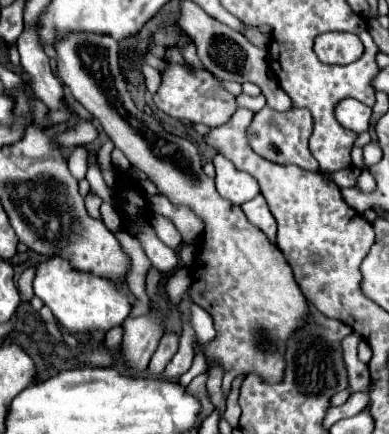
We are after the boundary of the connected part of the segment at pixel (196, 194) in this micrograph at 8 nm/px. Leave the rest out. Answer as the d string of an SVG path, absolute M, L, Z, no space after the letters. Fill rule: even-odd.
M69 32L57 36L57 76L103 126L115 148L125 152L131 166L143 170L173 204L185 204L203 218L207 248L201 248L197 256L197 280L193 280L191 298L215 320L217 338L205 346L207 360L215 358L235 374L257 372L271 384L281 382L285 342L301 326L307 312L307 300L293 278L293 270L281 250L245 218L241 206L233 206L217 194L215 182L201 168L197 146L187 138L165 132L153 116L137 110L119 72L117 48L117 40L103 34Z

